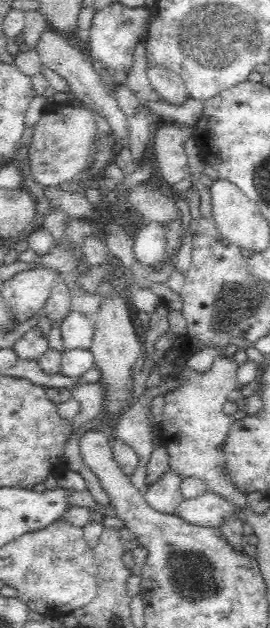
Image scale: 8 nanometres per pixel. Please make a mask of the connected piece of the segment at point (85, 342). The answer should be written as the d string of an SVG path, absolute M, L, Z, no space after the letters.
M70 311L60 320L63 349L89 349L94 339L94 321L80 312Z

